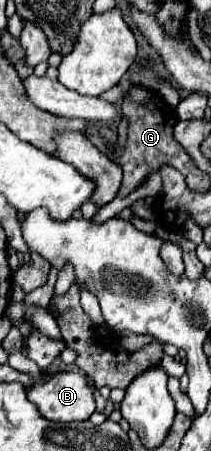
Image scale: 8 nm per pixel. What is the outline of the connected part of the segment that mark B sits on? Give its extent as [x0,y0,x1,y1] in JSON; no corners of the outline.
[28,372,96,422]

